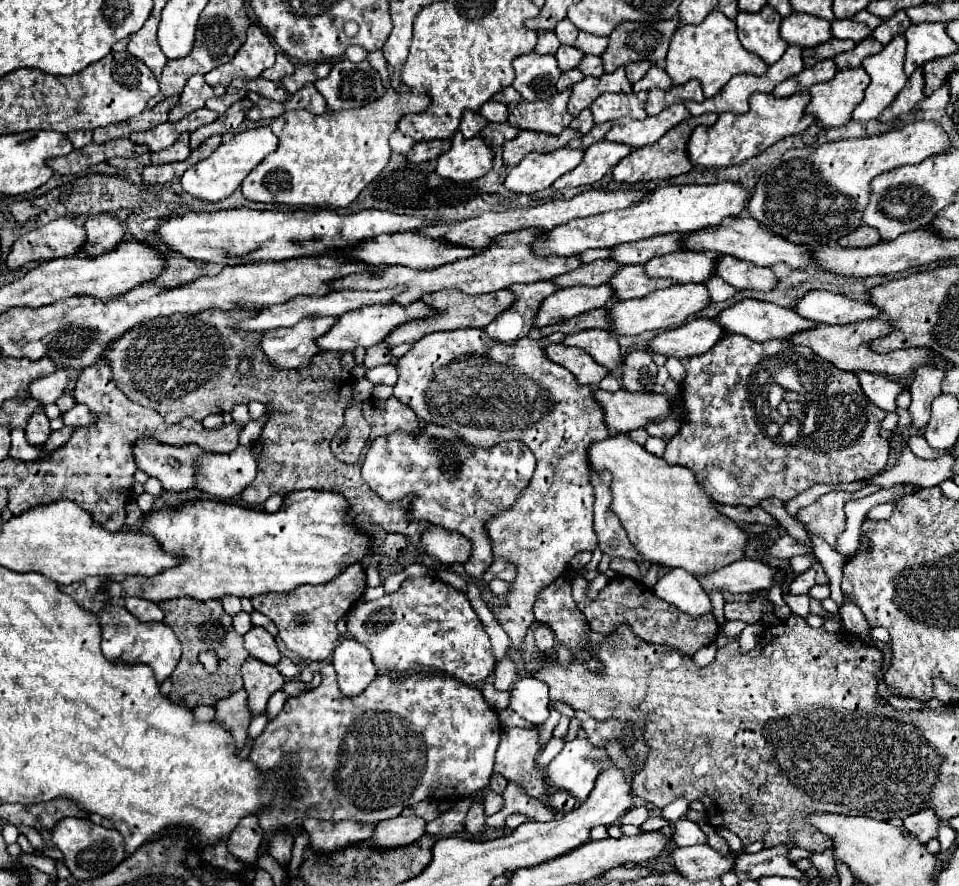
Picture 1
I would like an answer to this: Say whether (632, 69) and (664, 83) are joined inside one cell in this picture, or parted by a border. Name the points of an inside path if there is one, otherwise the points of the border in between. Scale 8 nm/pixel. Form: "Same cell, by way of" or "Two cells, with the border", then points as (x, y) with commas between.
Two cells, with the border (632, 85), (641, 80), (651, 69), (651, 66), (654, 65)

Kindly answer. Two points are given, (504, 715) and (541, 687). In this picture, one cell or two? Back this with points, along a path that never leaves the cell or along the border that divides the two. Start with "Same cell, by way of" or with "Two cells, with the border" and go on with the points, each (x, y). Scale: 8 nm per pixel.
Two cells, with the border (509, 707), (511, 707), (519, 716), (525, 718), (527, 722), (530, 722), (531, 726)

